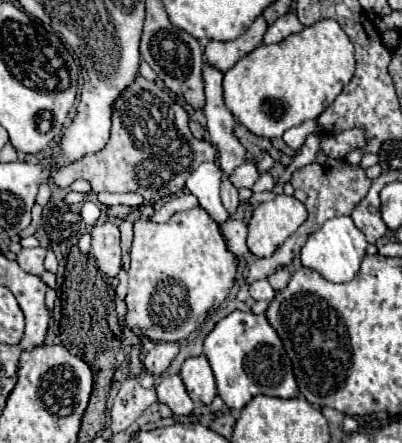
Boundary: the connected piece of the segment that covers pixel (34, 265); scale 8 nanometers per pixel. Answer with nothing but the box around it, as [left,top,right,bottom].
[17,246,45,276]

